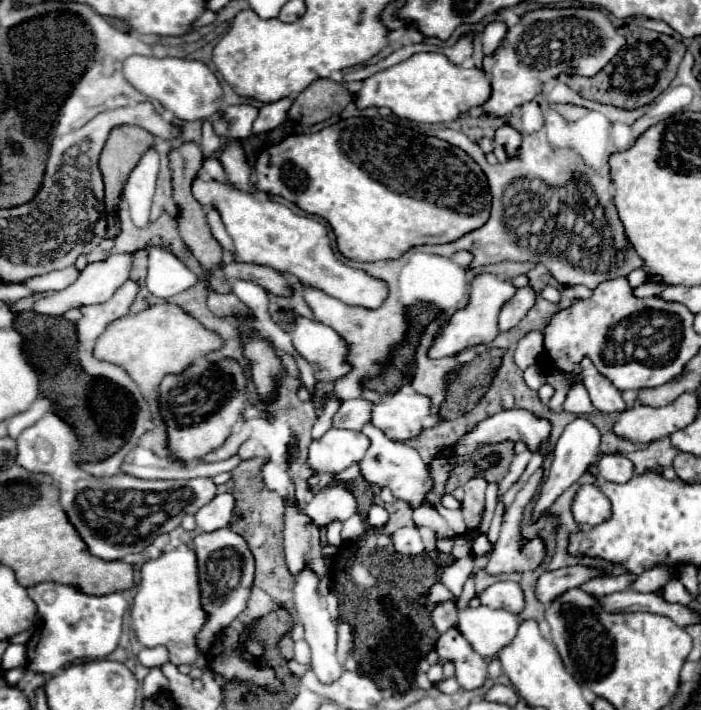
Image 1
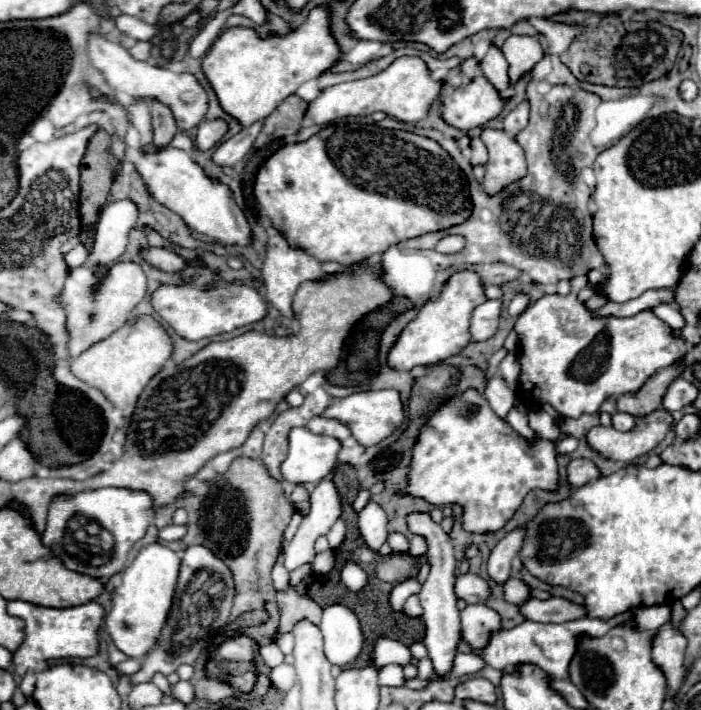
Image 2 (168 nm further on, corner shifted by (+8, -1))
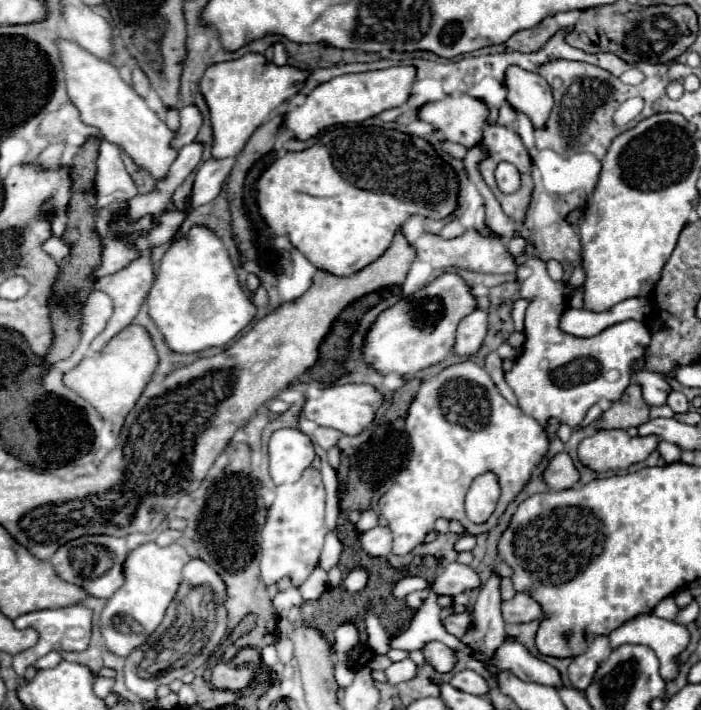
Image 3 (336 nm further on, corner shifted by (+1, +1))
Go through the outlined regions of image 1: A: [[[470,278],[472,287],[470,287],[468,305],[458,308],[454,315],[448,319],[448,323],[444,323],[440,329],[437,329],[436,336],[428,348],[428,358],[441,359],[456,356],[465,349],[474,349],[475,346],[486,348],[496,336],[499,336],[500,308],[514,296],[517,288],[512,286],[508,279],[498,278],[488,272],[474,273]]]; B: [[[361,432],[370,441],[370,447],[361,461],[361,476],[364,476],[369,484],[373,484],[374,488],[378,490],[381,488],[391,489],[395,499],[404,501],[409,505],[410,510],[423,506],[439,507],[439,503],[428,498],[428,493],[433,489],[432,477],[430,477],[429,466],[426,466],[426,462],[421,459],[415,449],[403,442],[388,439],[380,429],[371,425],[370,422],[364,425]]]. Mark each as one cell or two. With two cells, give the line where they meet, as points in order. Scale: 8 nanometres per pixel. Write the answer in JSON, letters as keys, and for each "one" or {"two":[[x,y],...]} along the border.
{"A":"one","B":"one"}

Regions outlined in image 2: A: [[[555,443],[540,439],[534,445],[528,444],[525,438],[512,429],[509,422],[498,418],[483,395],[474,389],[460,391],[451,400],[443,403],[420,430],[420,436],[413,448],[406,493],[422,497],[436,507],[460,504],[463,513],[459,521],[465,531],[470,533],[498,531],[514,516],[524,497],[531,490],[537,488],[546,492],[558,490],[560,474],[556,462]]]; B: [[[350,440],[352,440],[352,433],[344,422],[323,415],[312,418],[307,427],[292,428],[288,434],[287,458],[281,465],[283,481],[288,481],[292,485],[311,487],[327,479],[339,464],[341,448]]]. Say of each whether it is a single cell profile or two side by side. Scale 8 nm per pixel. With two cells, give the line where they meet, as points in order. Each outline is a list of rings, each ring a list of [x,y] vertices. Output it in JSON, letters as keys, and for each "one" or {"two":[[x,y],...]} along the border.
{"A":"one","B":{"two":[[306,427],[315,433],[331,435],[345,442]]}}

